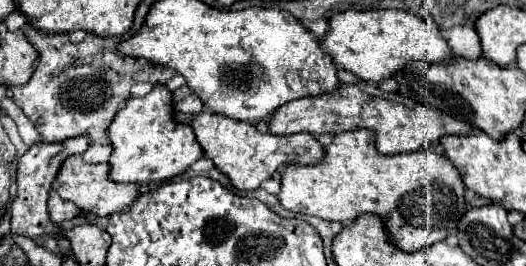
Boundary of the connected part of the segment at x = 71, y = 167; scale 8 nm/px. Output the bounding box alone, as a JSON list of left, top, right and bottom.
[55,156,139,216]

